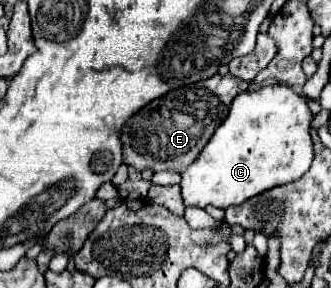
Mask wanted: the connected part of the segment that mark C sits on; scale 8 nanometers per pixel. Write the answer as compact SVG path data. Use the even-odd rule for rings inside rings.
M287 84L263 86L259 90L241 92L233 100L229 116L217 128L217 134L213 134L213 140L209 140L199 158L187 170L183 170L181 194L185 204L199 208L205 208L207 204L227 208L231 204L241 204L273 186L299 180L309 170L309 164L313 164L313 140L309 134L311 122L313 112L309 108L309 98L295 92Z

